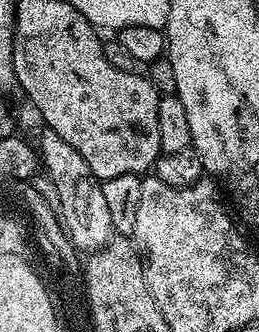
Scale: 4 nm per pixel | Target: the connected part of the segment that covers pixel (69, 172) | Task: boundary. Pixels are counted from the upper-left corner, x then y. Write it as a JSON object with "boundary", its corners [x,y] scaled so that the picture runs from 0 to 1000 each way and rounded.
{"boundary":[[[185,389],[162,398],[151,491],[166,506],[166,527],[189,536],[189,551],[205,560],[205,587],[220,596],[212,639],[236,684],[301,759],[378,756],[444,708],[429,678],[429,639],[413,630],[413,602],[398,593],[390,542],[367,533],[367,521],[351,521],[336,485],[320,485],[320,473],[274,437],[259,437],[259,425],[228,413],[228,401]]]}

